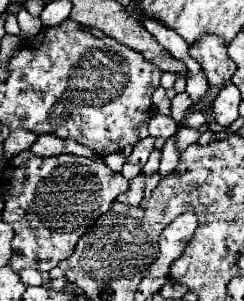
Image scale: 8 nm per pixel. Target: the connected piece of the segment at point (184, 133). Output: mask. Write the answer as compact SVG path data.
M179 127L177 133L173 135L173 139L175 139L179 151L185 151L191 143L197 143L199 137L201 137L199 131L195 131L195 129L185 129L185 127Z

